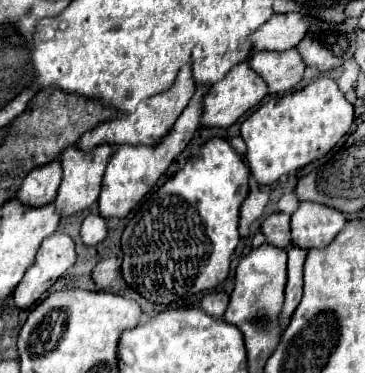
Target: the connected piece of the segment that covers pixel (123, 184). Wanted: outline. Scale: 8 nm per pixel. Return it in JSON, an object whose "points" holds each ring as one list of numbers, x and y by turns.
{"points":[[206,86,196,88,196,94,192,96,186,110,180,114,180,118,176,120,176,124,172,126,168,136,164,136,156,146,120,146,120,148,116,148,116,152,112,154,112,158,106,166,102,190,100,190,100,198,98,198,102,218,112,218,112,216,124,218,140,202,140,198,158,182,158,178,168,170,172,160,188,146,194,132,198,130,198,122,200,122,200,114,202,114,200,98,204,96,204,90,206,90]]}

